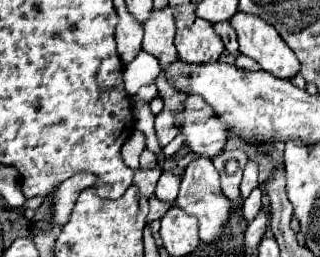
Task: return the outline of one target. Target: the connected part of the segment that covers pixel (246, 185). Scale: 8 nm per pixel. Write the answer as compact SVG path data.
M249 161L243 169L243 181L241 181L241 197L245 199L251 189L255 189L259 185L259 169L257 169L257 163L255 161Z

